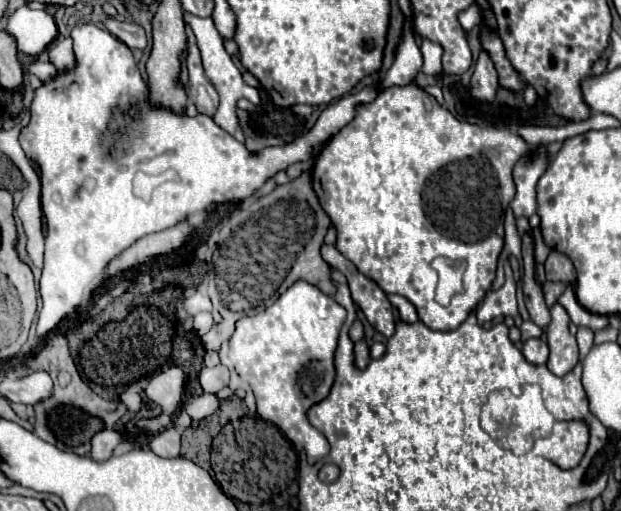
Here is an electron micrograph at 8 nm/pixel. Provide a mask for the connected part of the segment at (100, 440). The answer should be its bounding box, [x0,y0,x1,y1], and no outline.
[91,428,125,460]

